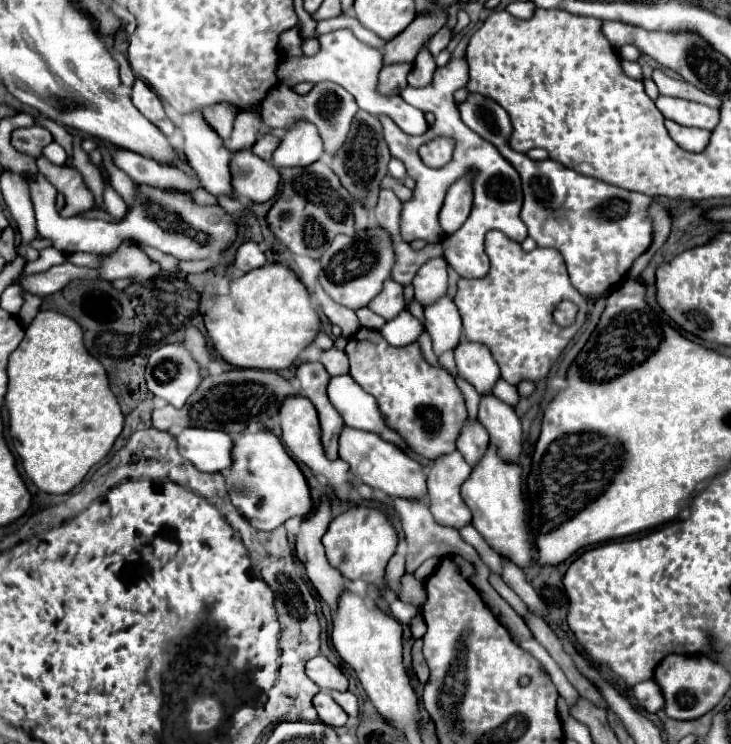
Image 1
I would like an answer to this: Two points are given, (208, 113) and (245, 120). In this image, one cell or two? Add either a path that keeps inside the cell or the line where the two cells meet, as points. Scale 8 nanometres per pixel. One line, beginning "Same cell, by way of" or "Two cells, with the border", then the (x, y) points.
Two cells, with the border (224, 142), (227, 141), (229, 139), (229, 136), (231, 135), (234, 119), (236, 118), (236, 115), (239, 113), (239, 111)

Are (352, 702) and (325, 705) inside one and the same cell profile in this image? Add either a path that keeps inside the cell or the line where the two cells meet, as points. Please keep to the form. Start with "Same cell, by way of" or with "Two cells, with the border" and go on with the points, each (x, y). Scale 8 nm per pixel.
Two cells, with the border (329, 692), (332, 699), (344, 709), (345, 714), (349, 715), (350, 721)

